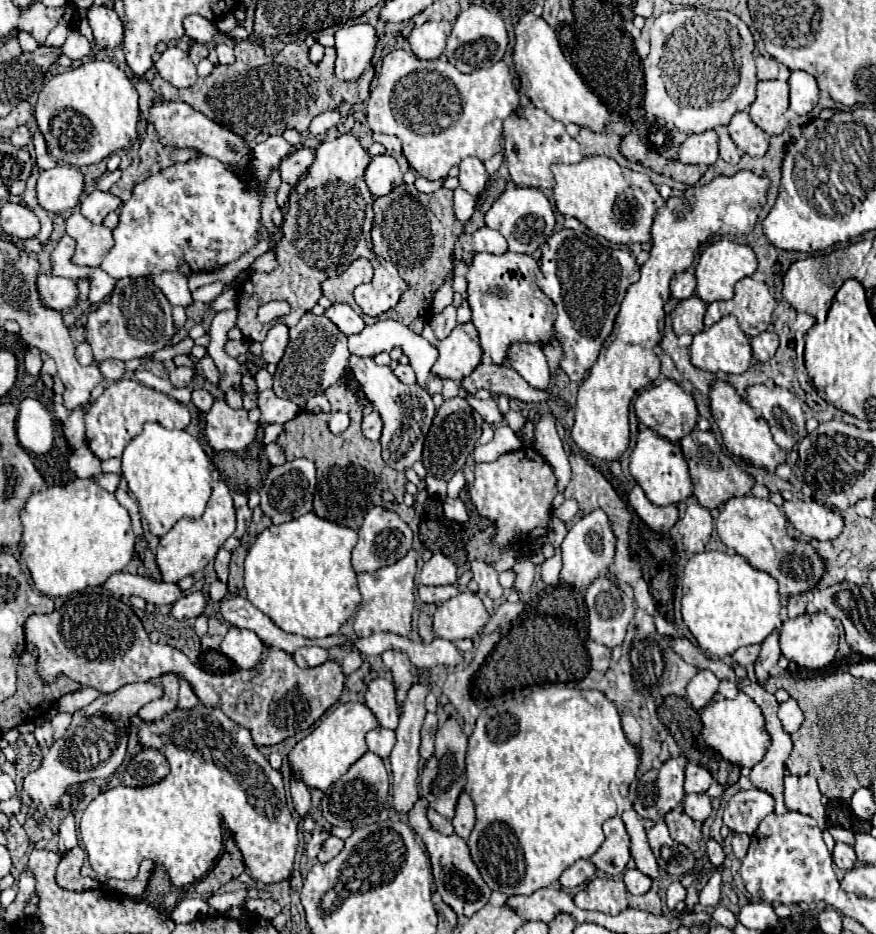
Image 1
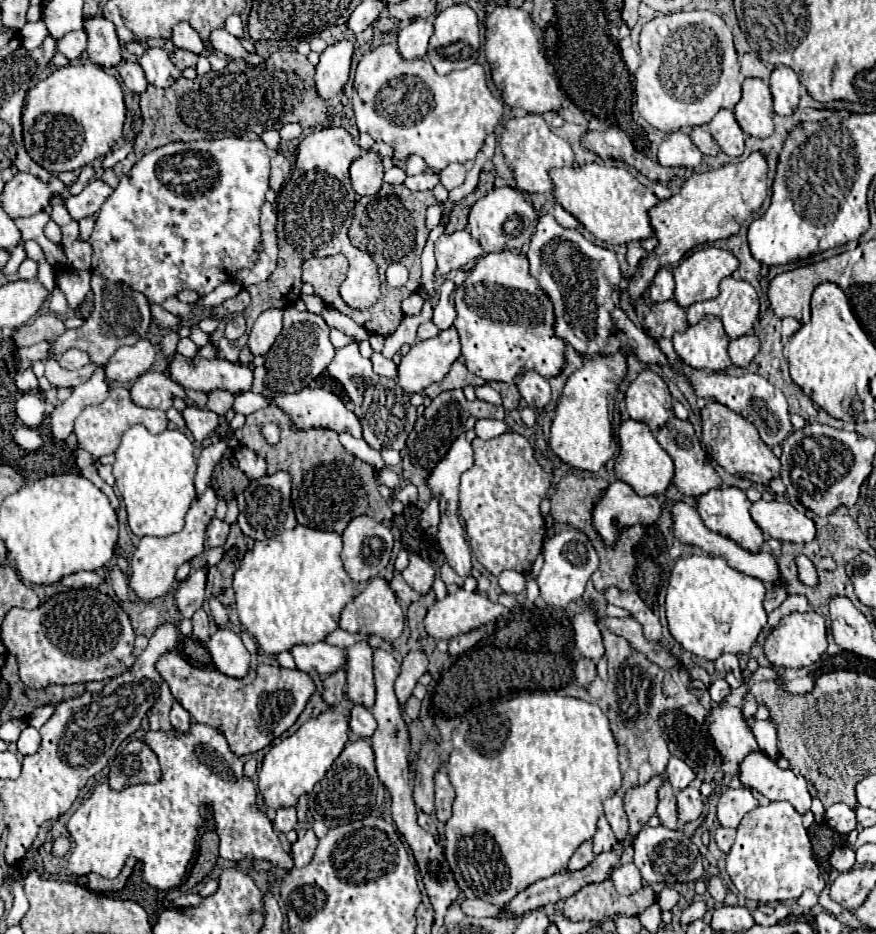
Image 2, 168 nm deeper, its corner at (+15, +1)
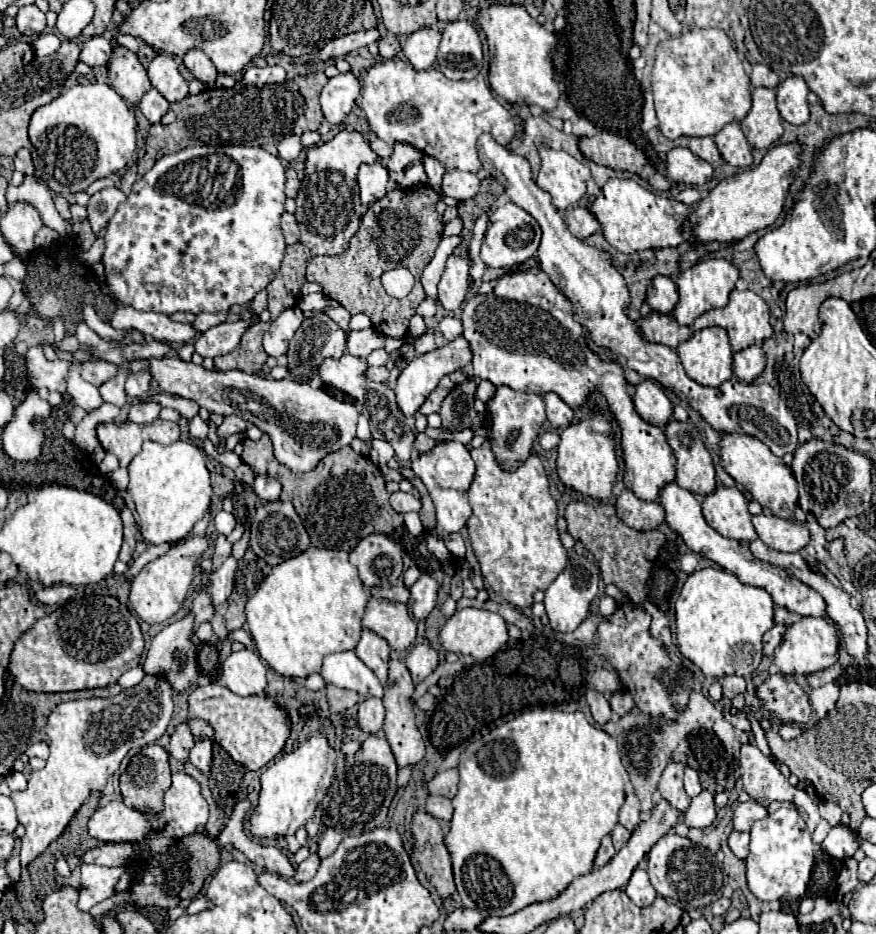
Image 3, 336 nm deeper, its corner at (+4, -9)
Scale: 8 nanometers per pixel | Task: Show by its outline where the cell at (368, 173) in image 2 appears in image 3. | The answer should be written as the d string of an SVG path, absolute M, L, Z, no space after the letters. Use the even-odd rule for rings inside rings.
M362 164L358 172L358 186L360 186L360 200L364 206L372 206L376 200L386 196L388 186L388 170L376 164Z

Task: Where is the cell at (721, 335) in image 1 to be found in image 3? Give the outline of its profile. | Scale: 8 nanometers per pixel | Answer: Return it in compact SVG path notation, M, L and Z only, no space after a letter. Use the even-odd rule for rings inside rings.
M720 326L704 328L676 348L686 374L704 384L720 386L734 376L732 372L732 346L728 334Z

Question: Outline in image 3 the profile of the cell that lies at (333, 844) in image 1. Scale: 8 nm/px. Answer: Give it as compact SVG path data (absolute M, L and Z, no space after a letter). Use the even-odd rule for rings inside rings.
M314 852L302 864L296 866L294 880L296 882L308 882L308 880L312 880L316 876L316 872L318 872L318 866L320 866L320 856Z

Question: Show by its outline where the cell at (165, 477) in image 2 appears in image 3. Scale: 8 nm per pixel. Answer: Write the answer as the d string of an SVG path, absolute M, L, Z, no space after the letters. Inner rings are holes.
M146 440L142 450L130 462L128 472L128 494L136 504L136 512L140 516L140 534L148 544L178 542L186 538L210 506L210 472L202 450L190 442L178 440L170 446L162 446Z

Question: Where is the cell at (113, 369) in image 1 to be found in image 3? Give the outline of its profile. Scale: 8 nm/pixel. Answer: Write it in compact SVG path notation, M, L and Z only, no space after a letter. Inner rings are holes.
M148 370L130 374L126 380L126 396L128 398L144 398L148 394L150 382L152 382L152 374L148 374Z

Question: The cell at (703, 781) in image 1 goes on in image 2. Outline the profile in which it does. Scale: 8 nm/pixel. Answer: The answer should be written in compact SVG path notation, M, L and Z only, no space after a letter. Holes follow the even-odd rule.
M671 758L669 760L669 764L667 764L667 776L669 776L669 780L671 780L671 786L673 786L673 790L683 790L683 788L687 788L693 780L695 780L695 774L693 774L693 770L683 762L683 760L679 760L679 758Z

